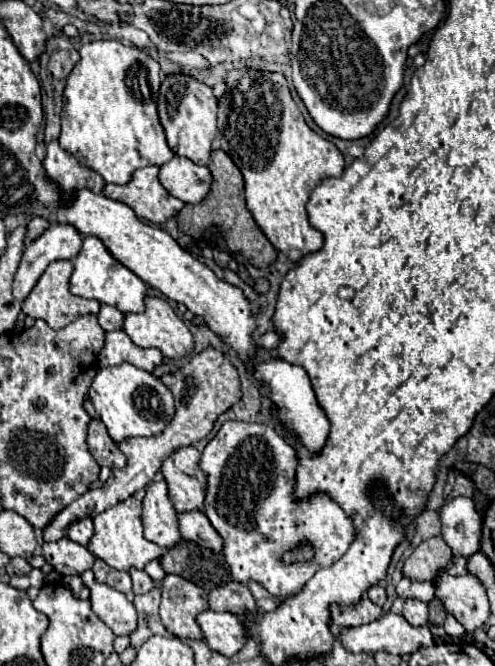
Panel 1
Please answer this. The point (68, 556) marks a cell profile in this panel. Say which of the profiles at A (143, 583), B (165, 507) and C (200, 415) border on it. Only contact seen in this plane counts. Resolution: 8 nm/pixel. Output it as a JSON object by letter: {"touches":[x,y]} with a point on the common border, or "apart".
{"A":"apart","B":"apart","C":{"touches":[54,541]}}

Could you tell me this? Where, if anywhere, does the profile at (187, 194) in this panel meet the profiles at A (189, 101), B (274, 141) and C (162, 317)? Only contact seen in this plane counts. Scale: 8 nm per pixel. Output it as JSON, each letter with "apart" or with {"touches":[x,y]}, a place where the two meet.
{"A":{"touches":[191,160]},"B":"apart","C":"apart"}

